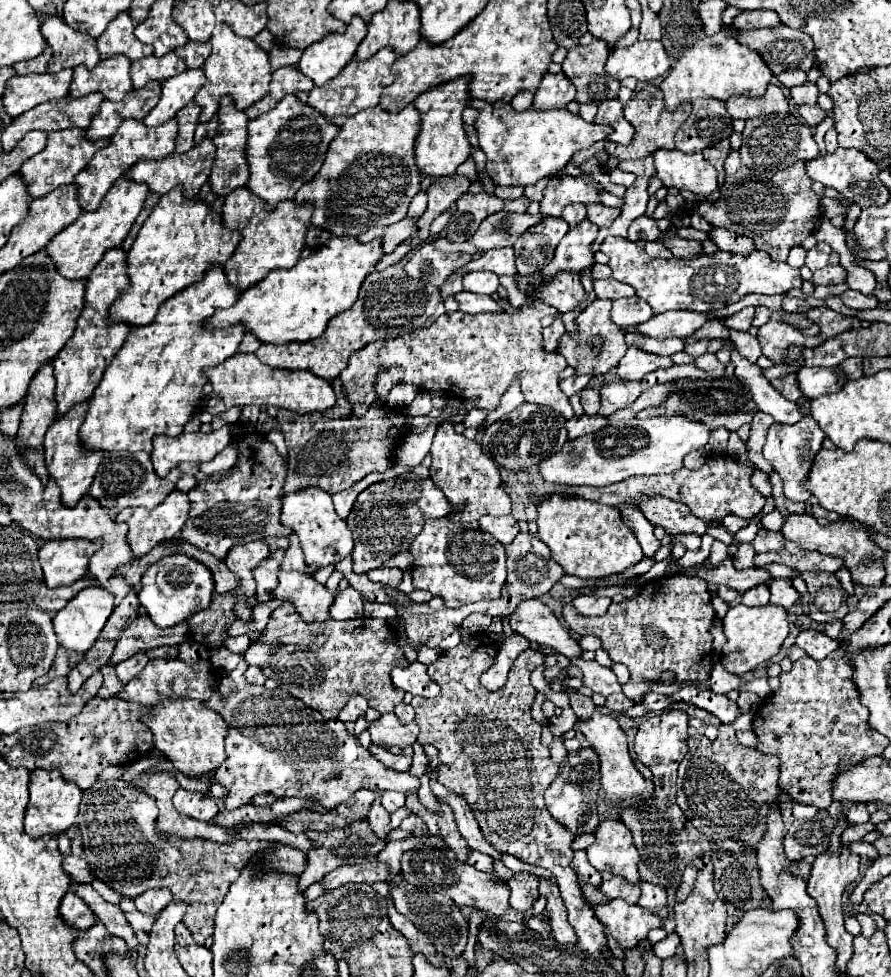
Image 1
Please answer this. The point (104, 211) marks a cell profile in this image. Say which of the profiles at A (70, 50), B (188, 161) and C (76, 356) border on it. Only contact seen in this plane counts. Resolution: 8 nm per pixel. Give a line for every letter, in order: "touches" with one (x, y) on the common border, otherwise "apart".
A: apart
B: touches (137, 182)
C: touches (101, 259)

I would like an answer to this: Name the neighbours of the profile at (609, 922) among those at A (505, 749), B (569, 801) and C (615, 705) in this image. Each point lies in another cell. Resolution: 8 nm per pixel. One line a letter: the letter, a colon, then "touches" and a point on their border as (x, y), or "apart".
A: touches (598, 919)
B: apart
C: apart

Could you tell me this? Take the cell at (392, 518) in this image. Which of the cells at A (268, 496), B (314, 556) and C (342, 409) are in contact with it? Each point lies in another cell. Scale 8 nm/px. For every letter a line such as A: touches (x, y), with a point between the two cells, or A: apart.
A: apart
B: touches (351, 534)
C: apart

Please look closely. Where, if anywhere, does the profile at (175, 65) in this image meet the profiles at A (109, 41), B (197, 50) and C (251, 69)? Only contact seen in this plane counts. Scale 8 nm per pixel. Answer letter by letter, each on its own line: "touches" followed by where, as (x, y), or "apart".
A: touches (142, 57)
B: touches (181, 58)
C: apart

